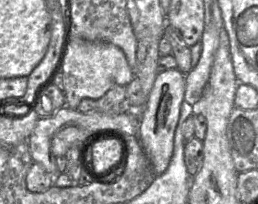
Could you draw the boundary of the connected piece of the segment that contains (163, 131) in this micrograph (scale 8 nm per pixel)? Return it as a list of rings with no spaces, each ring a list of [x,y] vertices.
[[[178,68],[157,74],[144,108],[136,111],[139,114],[138,139],[157,176],[166,171],[173,155],[174,134],[186,88],[185,79],[185,74]]]

